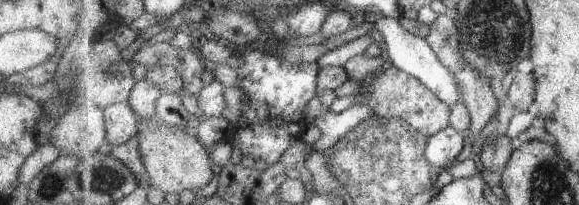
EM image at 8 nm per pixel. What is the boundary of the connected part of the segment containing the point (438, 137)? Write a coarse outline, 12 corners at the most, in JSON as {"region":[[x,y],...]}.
{"region":[[450,125],[430,137],[426,156],[443,169],[466,147]]}

